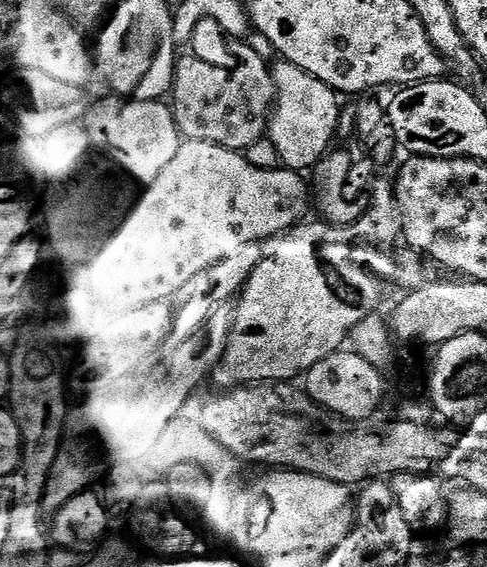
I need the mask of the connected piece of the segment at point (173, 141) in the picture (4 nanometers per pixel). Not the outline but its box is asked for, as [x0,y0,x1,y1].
[88,95,184,187]

